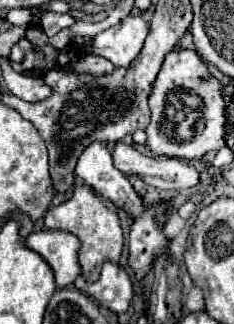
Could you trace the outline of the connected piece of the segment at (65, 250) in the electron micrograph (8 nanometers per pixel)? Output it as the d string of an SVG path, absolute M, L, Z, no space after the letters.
M43 229L27 235L25 245L47 261L47 265L53 269L57 287L69 287L75 277L81 275L81 267L77 263L81 243L75 235Z

